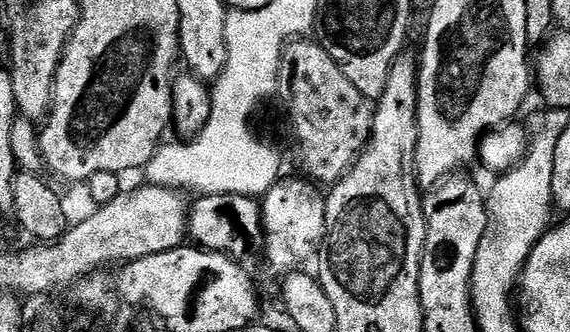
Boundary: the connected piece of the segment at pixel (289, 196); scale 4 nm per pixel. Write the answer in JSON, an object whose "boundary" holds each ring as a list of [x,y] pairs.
{"boundary":[[[298,178],[279,179],[260,202],[266,262],[279,276],[305,267],[302,265],[319,253],[327,232],[323,191],[313,181]]]}

